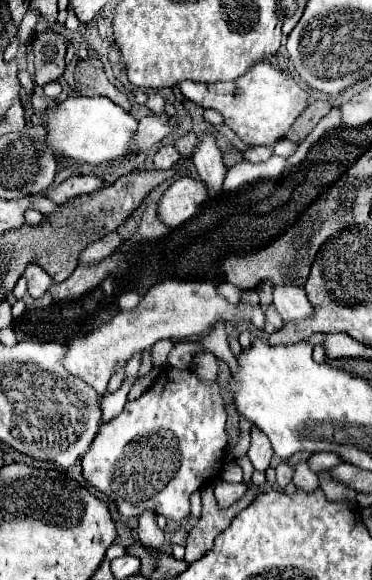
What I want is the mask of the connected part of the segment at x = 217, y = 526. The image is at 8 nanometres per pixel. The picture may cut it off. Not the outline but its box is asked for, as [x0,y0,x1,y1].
[185,485,259,563]

